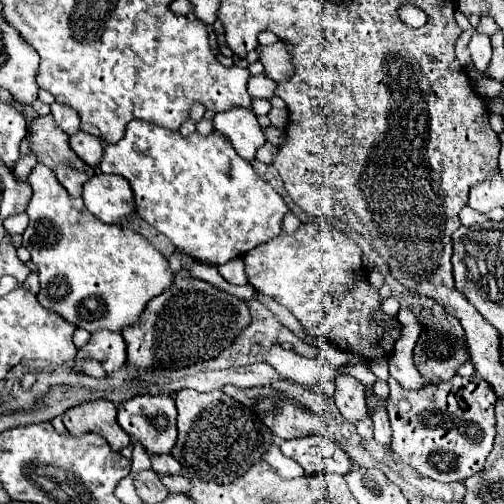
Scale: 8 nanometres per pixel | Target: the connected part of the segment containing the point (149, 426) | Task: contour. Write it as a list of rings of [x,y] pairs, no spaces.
[[[135,396],[117,406],[117,422],[131,438],[135,438],[149,456],[171,454],[177,440],[177,408],[171,396]]]

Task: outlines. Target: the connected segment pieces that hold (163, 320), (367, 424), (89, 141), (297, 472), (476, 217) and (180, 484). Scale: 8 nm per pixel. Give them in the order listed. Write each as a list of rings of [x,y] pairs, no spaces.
[[[177,276],[159,298],[153,298],[143,318],[123,330],[127,344],[125,366],[131,372],[141,370],[177,370],[217,358],[251,324],[251,312],[245,300],[231,296],[203,280]]]
[[[369,416],[357,420],[357,422],[355,422],[355,428],[357,428],[357,432],[359,432],[359,436],[361,436],[363,440],[371,440],[371,438],[373,438],[373,422],[371,422]]]
[[[77,132],[69,138],[69,146],[71,150],[83,160],[87,162],[87,166],[99,166],[101,162],[101,154],[103,154],[103,148],[101,148],[101,142],[99,138],[91,136],[91,134],[85,134],[85,132]]]
[[[271,444],[271,450],[267,450],[267,454],[263,454],[263,460],[269,462],[283,478],[299,478],[305,474],[305,470],[297,462],[293,462],[291,458],[281,454],[277,444]]]
[[[465,206],[465,208],[461,210],[459,218],[461,218],[461,224],[463,224],[463,226],[473,226],[473,224],[482,224],[487,220],[487,218],[485,218],[483,214],[479,214],[479,212],[471,210],[469,206]]]
[[[159,476],[171,494],[187,494],[191,490],[191,480],[187,476]]]

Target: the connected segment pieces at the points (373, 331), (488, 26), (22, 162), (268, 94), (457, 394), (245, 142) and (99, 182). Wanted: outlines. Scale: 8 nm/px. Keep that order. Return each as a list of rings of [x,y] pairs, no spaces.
[[[325,220],[301,224],[299,230],[289,236],[283,234],[279,238],[273,238],[265,242],[263,246],[257,246],[245,254],[245,272],[249,278],[249,284],[265,294],[275,298],[281,306],[285,306],[305,328],[305,332],[313,338],[321,338],[327,342],[333,342],[345,352],[357,352],[365,358],[383,358],[389,356],[393,350],[395,340],[399,338],[401,324],[395,318],[385,316],[379,310],[381,296],[377,290],[371,288],[367,274],[361,264],[361,250],[355,242],[351,242],[345,232]]]
[[[482,16],[480,18],[476,31],[492,36],[498,29],[499,28],[493,18],[490,16]]]
[[[32,152],[26,156],[21,156],[14,167],[16,178],[21,181],[27,181],[28,175],[37,163],[37,157]]]
[[[259,74],[259,76],[249,76],[247,92],[249,92],[251,98],[271,100],[271,98],[275,96],[275,88],[277,88],[277,84],[275,84],[271,78],[263,76],[263,74]]]
[[[477,374],[471,378],[453,376],[447,382],[419,390],[401,388],[393,376],[389,376],[387,384],[391,388],[387,414],[393,430],[389,450],[419,474],[437,482],[463,482],[483,468],[495,440],[495,416],[491,406],[497,402],[495,392],[483,378]]]
[[[227,110],[223,114],[215,114],[213,124],[215,132],[225,136],[235,152],[247,162],[253,162],[257,148],[267,142],[253,110]]]
[[[97,174],[83,186],[85,208],[107,224],[119,224],[123,218],[137,214],[135,196],[123,176]]]

